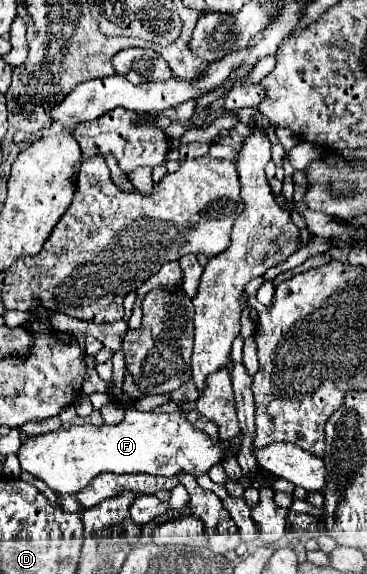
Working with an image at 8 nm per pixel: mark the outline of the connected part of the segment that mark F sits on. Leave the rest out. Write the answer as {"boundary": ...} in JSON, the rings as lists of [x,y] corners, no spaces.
{"boundary":[[[126,409],[126,415],[118,425],[72,425],[70,429],[28,437],[18,449],[20,467],[44,481],[58,497],[76,495],[102,471],[162,477],[174,477],[176,473],[186,471],[198,477],[200,473],[208,473],[208,469],[226,455],[228,443],[214,441],[206,433],[194,429],[182,413],[158,415],[142,413],[138,409]]]}

